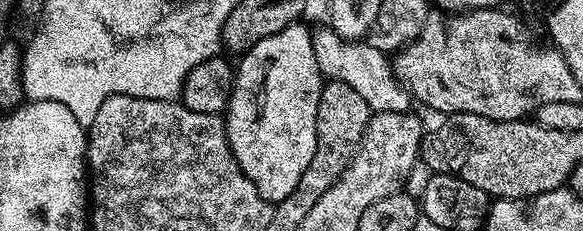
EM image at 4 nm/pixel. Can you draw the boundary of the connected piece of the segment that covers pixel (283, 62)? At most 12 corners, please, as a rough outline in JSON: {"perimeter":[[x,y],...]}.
{"perimeter":[[301,22],[245,52],[224,112],[244,177],[284,201],[324,77]]}

